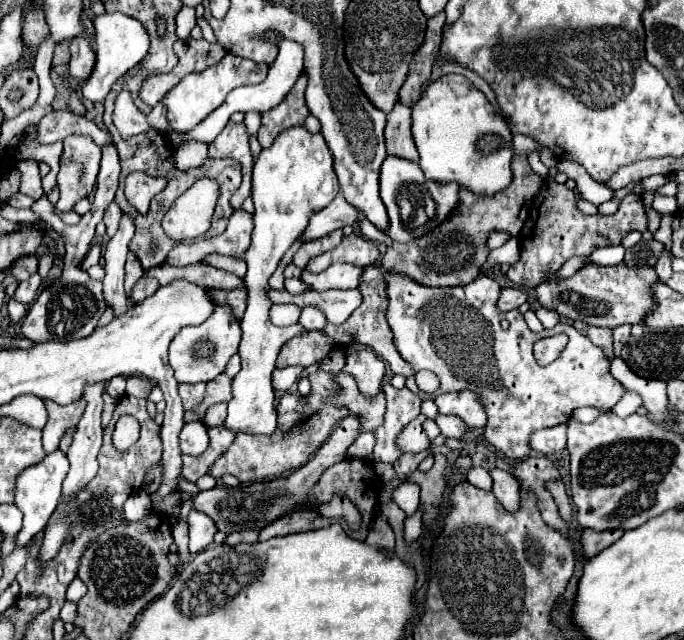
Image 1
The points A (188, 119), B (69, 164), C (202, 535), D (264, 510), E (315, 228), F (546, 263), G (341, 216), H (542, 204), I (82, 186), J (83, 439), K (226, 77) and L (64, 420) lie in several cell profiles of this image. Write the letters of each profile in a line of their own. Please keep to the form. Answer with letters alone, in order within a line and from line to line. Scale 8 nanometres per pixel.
A K
B I
C
D
E G
F H
J
L

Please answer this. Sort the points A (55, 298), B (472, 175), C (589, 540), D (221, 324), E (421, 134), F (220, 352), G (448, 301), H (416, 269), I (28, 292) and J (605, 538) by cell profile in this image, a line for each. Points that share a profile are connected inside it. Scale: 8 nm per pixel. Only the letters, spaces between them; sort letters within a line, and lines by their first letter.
A
B E
C J
D F
G
H
I

